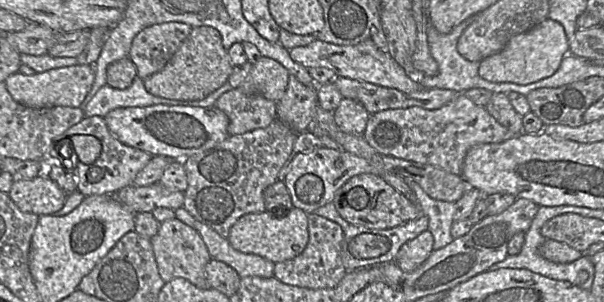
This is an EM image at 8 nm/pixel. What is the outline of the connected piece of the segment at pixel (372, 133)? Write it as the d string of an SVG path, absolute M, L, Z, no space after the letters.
M458 94L451 102L434 110L414 106L370 114L362 136L382 156L428 164L461 175L464 159L470 148L478 144L501 143L516 135L499 124L485 107L476 105L465 94Z

